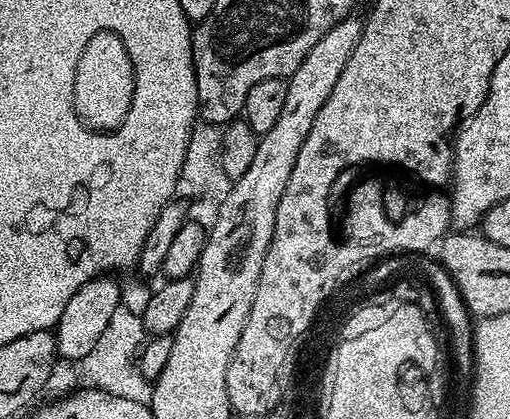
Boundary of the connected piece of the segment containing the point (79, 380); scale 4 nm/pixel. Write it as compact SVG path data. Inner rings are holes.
M127 305L115 309L114 316L107 323L99 340L87 356L74 360L69 366L59 361L51 369L44 383L44 394L50 398L62 398L72 389L97 390L111 393L115 397L149 403L152 384L145 380L140 368L140 353L147 342L147 332L142 316L127 308ZM70 367L70 368L67 368Z

